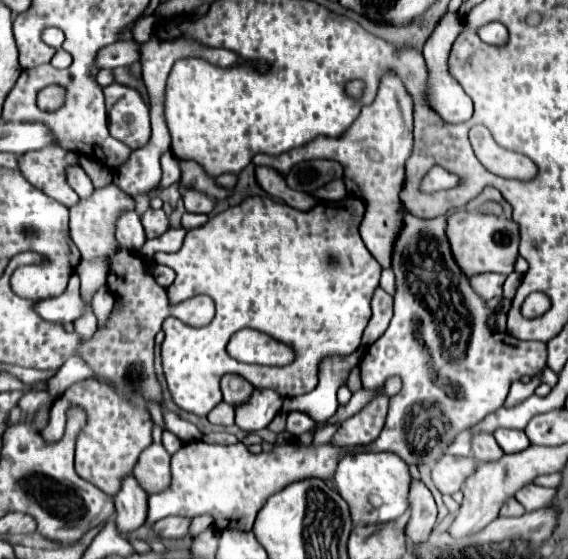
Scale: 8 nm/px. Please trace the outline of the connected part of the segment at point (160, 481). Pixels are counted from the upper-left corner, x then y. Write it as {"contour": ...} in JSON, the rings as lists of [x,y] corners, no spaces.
{"contour":[[[152,444],[140,454],[134,478],[142,482],[142,488],[148,494],[162,492],[170,486],[170,454],[162,444]]]}

